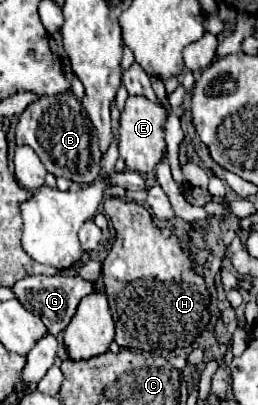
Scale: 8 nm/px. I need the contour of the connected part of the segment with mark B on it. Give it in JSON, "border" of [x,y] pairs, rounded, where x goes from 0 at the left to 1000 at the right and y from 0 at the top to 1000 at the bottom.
{"border":[[[279,230],[155,240],[85,284],[62,314],[62,353],[116,358],[178,417],[217,437],[264,437],[287,452],[357,452],[388,432],[388,368],[372,323],[333,269]]]}

